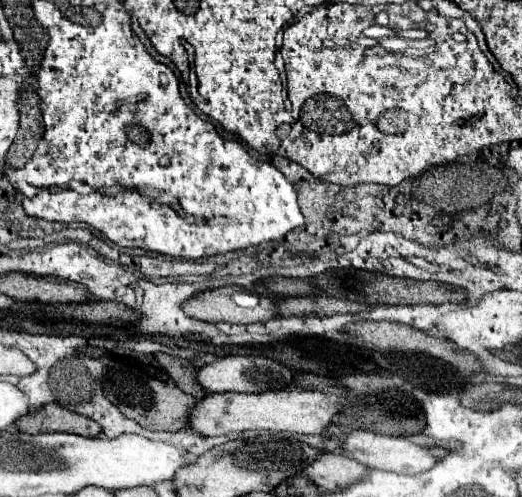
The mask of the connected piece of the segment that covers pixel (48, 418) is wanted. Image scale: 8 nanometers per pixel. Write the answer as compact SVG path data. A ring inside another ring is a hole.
M55 403L39 409L33 415L27 415L25 419L19 419L17 423L19 431L23 433L75 433L75 435L83 435L83 437L97 437L101 433L101 425L95 423L89 417L71 413L65 407L59 407Z

